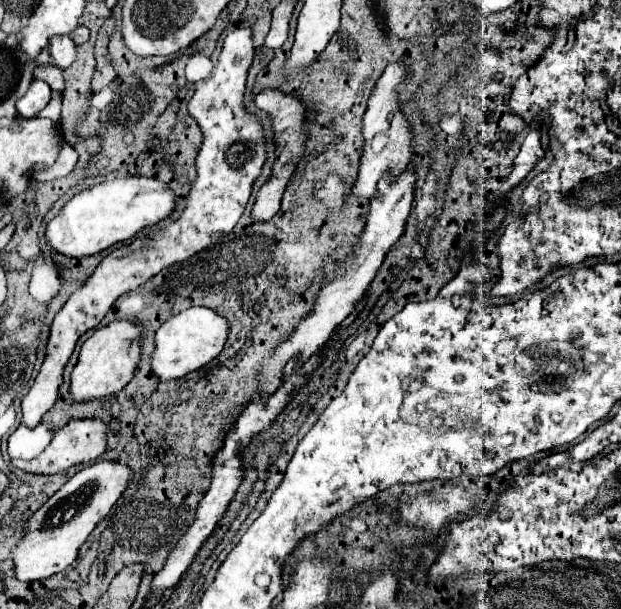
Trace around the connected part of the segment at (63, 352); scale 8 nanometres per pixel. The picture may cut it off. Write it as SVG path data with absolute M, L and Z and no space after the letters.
M239 27L227 33L211 77L197 85L193 97L187 103L189 115L197 121L203 133L203 143L195 157L197 175L191 183L183 215L157 233L139 237L131 245L121 245L97 265L85 285L79 287L55 315L45 347L47 355L35 381L47 379L45 383L51 383L53 379L61 379L63 367L69 361L77 339L85 331L99 325L119 295L137 289L163 267L189 259L191 255L225 237L235 227L249 201L251 185L259 177L265 163L265 139L261 133L261 123L243 109L243 93L251 59L251 29Z

